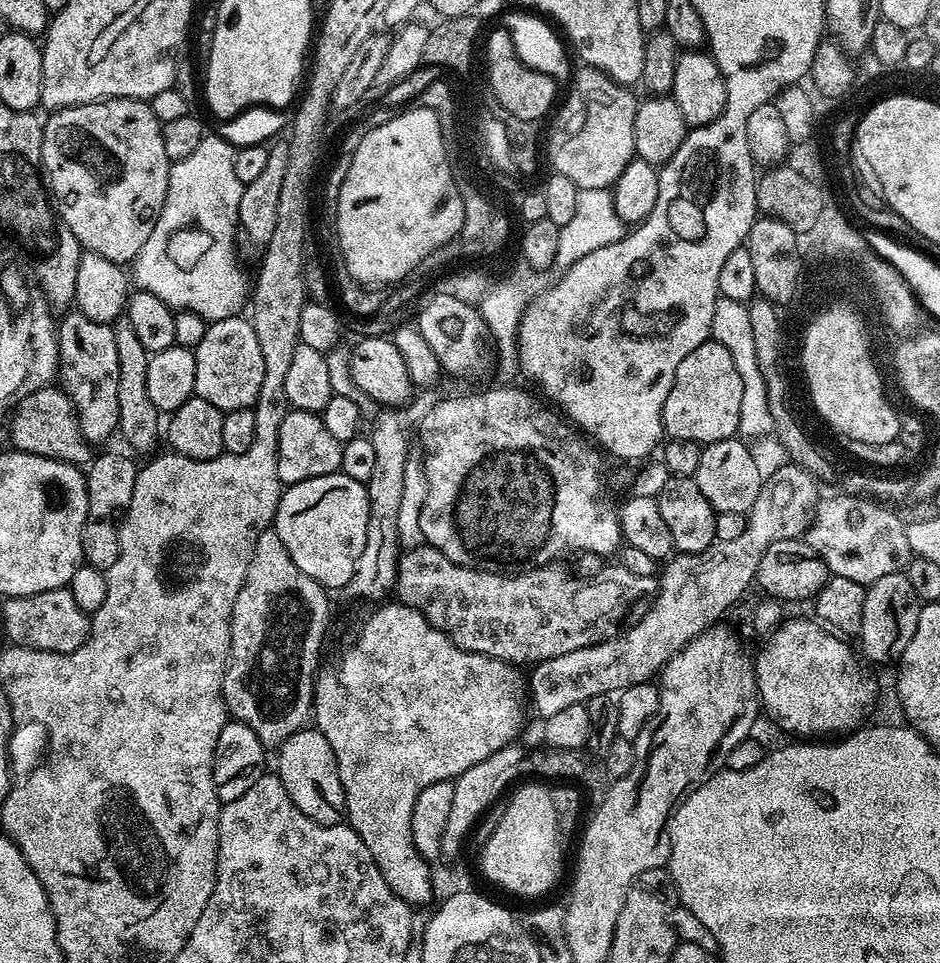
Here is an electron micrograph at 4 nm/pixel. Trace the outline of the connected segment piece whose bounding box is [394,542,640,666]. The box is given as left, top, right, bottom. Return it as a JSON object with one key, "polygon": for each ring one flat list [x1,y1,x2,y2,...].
{"polygon":[[421,542,401,555,394,592,400,595,397,596,399,603,418,610,429,624,442,630,442,634,449,636,462,650,493,656,513,666,531,665,533,662,558,658,558,654,570,654,570,650,600,644,607,633,607,624,612,634,619,633,625,627,624,619,631,614,632,603,640,596,636,580,627,574,605,574,587,582,573,578,570,572,568,577,564,568,536,568,529,576,496,575,500,574,450,562,446,554]]}

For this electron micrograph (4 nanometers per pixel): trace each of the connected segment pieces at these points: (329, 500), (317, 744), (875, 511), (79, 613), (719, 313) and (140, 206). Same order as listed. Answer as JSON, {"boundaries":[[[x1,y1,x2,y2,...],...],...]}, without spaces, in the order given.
{"boundaries":[[[338,471,322,478,287,485,280,494,274,530,302,574,314,578,314,582,326,590,344,590,350,578,354,578,354,566,358,566,362,546,366,546,369,518,366,485]],[[305,726,290,734,275,756,275,775,279,776,282,786,286,786,286,794,290,794,294,806,298,806,306,818,319,824,338,824,345,819,344,787,338,774,338,762,330,742,326,742,320,731,314,726]],[[838,494,833,500,825,499,817,507,811,517,806,533,806,543,815,555,821,556,826,562,829,573,833,576,850,578,850,582,870,585,878,582,878,578,886,578,886,574,904,572,914,554,910,550,910,542,906,538,905,521,900,521,896,512,891,512,891,507,870,499,860,499,857,496]],[[71,587,55,588,29,596,13,596,5,599,4,632,13,645,21,648,37,648,43,652,73,652,88,637,89,613,83,612,74,602]],[[717,299,716,318,712,322,711,339,726,346,726,350,730,350,730,358,734,358,734,366,738,366,738,378,742,378,739,435,749,441,756,440,759,436,771,437,773,435,773,423,770,409,767,406,766,382,763,381,762,371,758,368,757,355,754,354,753,331,746,318,746,304,744,302]],[[93,100,90,104,75,104,69,108,55,109,49,116,52,117,43,121,44,133,42,134,39,167,42,169,47,191,54,201,54,208,59,219,63,220,64,225,74,234,74,238,78,238,83,251,93,252,121,266,135,261,142,246,146,246,146,238,150,238,150,230,154,230,154,222,158,222,162,214,162,206,166,202,166,190,168,189,170,162,166,158,166,146,162,146,162,125,158,118,154,118,151,103,143,100]]]}

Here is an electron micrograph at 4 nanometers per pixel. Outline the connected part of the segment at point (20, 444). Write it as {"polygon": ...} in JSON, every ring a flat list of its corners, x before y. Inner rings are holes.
{"polygon":[[45,386,34,390,15,405,11,416,12,425,8,428,8,436,12,439,11,447,15,451,38,454,77,466,92,463,93,445,82,434,76,417,76,407,72,405,72,399,64,393,63,387]]}

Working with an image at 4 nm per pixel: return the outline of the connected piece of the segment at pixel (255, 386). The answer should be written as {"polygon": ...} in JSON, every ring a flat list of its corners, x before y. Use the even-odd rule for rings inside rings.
{"polygon":[[237,314,230,318,211,321,207,325,202,340,195,346,196,369,194,370,195,395,206,398,206,402,218,406,223,413,239,408,252,408,258,398,258,390,262,390,262,374,266,374,266,366,262,363,262,349,258,347,258,334,254,334,251,319]]}

